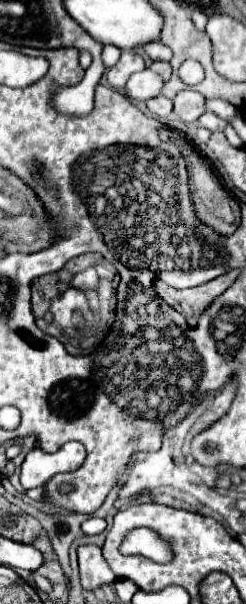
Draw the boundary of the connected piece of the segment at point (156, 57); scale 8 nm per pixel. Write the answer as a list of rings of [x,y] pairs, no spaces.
[[[161,41],[147,43],[143,49],[153,61],[171,61],[171,57],[173,57],[173,51],[169,47],[165,47]]]

